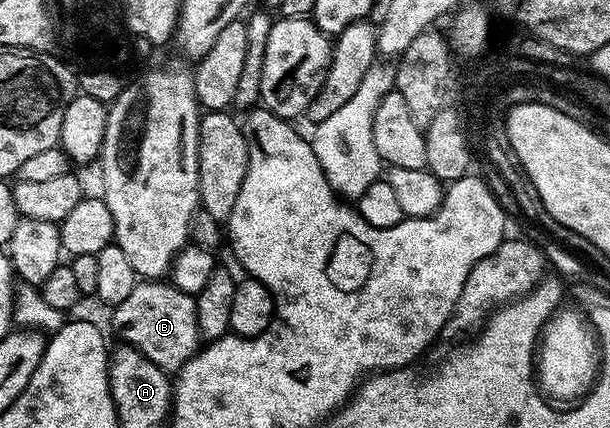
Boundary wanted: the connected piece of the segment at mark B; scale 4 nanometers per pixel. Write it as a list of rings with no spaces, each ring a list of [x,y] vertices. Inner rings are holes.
[[[141,281],[129,293],[126,301],[121,301],[111,312],[111,327],[120,336],[122,342],[136,347],[153,365],[157,365],[161,370],[168,373],[177,373],[183,366],[194,357],[196,351],[201,346],[199,330],[197,329],[197,305],[195,296],[189,293],[181,293],[169,281]]]

